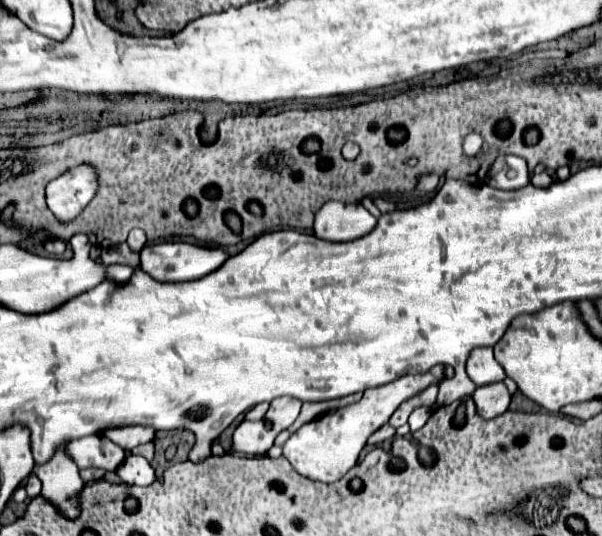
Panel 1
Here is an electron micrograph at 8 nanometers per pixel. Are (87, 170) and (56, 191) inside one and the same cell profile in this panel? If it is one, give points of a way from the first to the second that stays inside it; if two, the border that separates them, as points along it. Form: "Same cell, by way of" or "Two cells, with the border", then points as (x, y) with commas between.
Same cell, by way of (68, 183)

